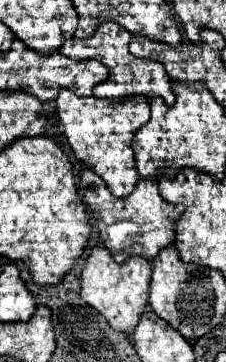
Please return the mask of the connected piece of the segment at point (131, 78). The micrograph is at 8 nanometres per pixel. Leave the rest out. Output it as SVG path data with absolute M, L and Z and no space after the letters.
M101 21L99 29L87 39L77 39L69 37L61 45L61 53L77 59L97 59L109 69L107 81L99 83L93 87L95 97L107 97L107 99L121 99L129 95L145 95L147 99L151 97L161 97L167 105L173 105L173 91L169 85L169 75L165 73L165 67L159 65L159 61L153 59L143 59L135 57L129 53L129 31L123 31L115 21Z

